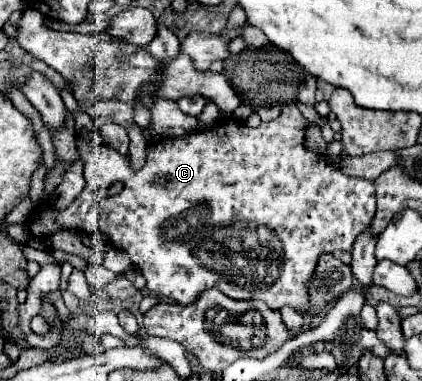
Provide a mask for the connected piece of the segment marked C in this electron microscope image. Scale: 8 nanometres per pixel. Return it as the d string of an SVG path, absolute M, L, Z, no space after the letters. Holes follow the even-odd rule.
M289 103L289 105L283 105L281 114L277 118L262 122L253 129L247 125L219 125L213 131L197 131L197 133L189 133L185 137L165 139L163 143L151 143L146 147L147 161L145 161L143 169L139 169L139 171L135 171L131 167L129 153L121 155L117 149L113 149L105 143L99 145L95 141L87 141L83 137L77 137L75 143L77 143L79 157L83 161L83 175L85 175L83 191L65 209L55 209L49 199L41 201L33 209L33 215L29 217L29 231L33 237L45 237L45 239L49 239L53 233L63 231L63 229L77 229L81 233L105 233L113 241L113 247L125 251L129 255L131 263L143 273L143 277L147 279L147 289L151 293L155 293L159 297L167 297L179 305L191 305L197 301L201 291L205 291L209 287L217 287L219 291L223 291L225 295L229 295L233 299L261 299L271 309L281 309L283 305L289 305L295 311L303 313L307 309L307 287L305 285L315 271L319 255L331 253L335 249L351 251L355 237L365 229L365 225L371 225L373 215L375 215L375 185L367 179L347 177L341 169L333 169L333 165L329 165L329 161L323 155L309 151L303 145L305 127L307 127L307 121L299 113L297 105ZM115 181L123 181L125 187L119 195L111 197L107 193L107 187Z

